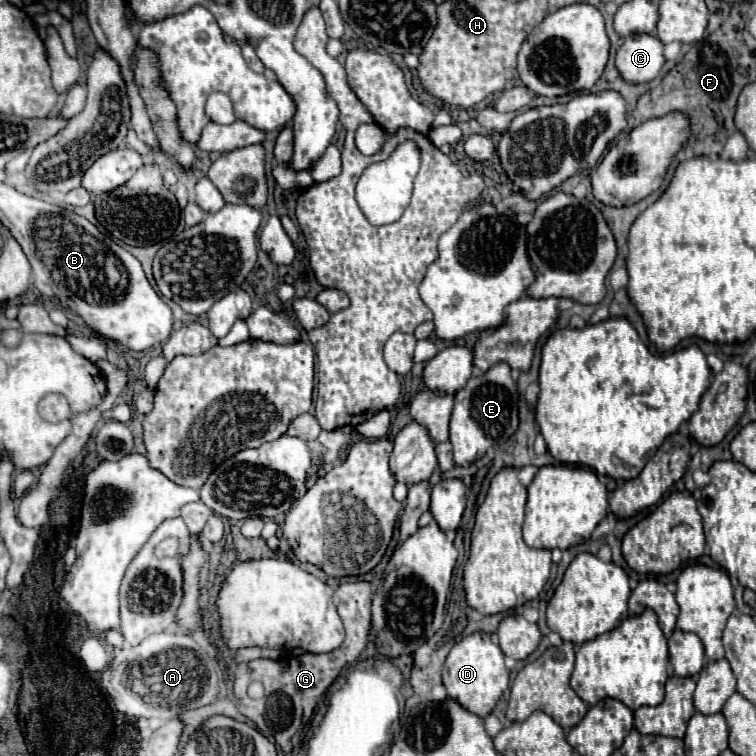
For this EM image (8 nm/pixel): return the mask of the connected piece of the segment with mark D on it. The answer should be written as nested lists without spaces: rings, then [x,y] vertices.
[[[474,631],[450,649],[442,671],[442,683],[448,689],[448,697],[460,701],[460,705],[464,705],[464,709],[468,709],[470,713],[486,717],[488,713],[492,713],[500,695],[508,689],[508,675],[510,671],[504,665],[502,649],[490,639],[488,633]]]

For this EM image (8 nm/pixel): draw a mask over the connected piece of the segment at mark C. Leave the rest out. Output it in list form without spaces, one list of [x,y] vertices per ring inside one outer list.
[[[654,35],[626,37],[616,51],[616,69],[626,83],[648,83],[664,65],[662,43]]]

